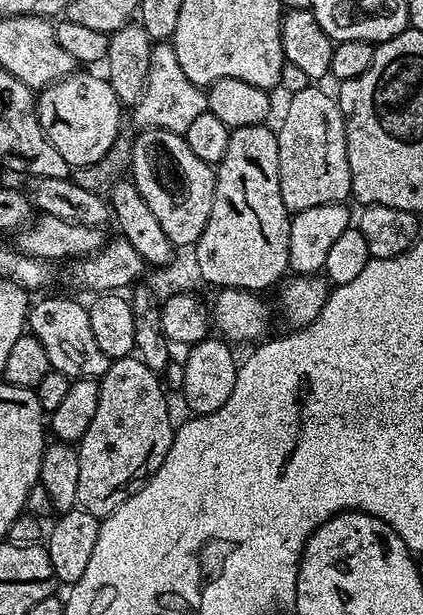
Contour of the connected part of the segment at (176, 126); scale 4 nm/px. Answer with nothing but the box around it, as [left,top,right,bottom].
[130,42,208,134]

